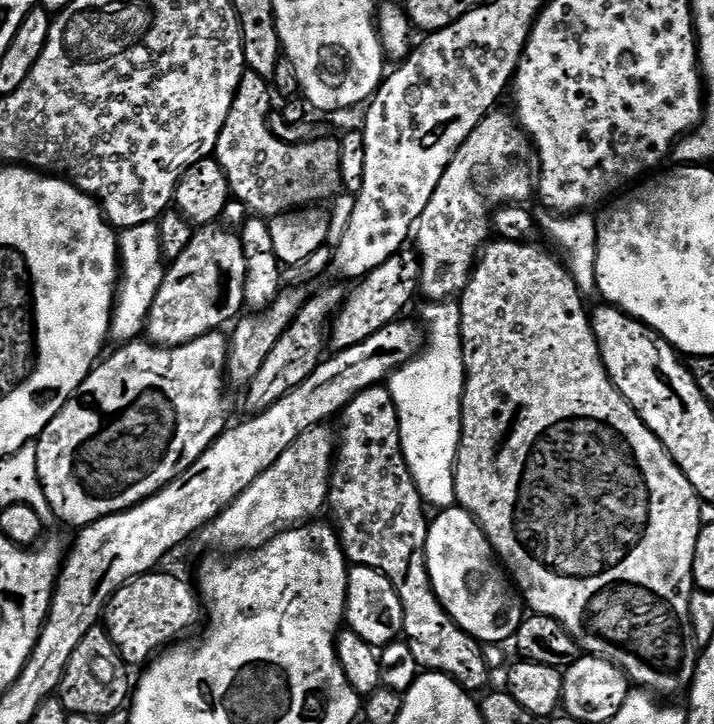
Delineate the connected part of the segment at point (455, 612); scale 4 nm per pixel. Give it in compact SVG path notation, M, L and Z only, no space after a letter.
M453 506L431 517L426 538L426 566L438 602L466 634L484 646L511 641L526 615L517 589L510 583L480 523L465 508Z

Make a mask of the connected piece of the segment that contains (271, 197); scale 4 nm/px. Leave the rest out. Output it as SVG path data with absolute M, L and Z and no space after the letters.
M231 112L231 114L232 124L224 124L218 134L214 158L226 174L229 193L235 199L237 196L249 208L248 212L253 217L271 218L303 210L309 206L319 205L321 203L319 200L328 200L336 191L341 191L340 141L336 138L333 140L313 138L300 143L288 144L274 135L264 136L264 140L260 140L260 152L264 152L264 156L260 156L260 172L256 172L256 180L252 180L252 148L248 148L248 144L252 144L252 116L244 120L244 112L240 112L240 116L236 116L236 112Z

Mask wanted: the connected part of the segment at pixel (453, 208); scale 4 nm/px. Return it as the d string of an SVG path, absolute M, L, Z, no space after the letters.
M493 110L462 142L462 146L454 154L454 158L444 167L442 178L430 198L426 202L426 210L422 210L418 223L414 228L414 244L420 251L420 288L428 295L427 299L439 302L464 291L468 278L482 251L490 240L490 217L497 206L523 205L523 200L533 199L534 168L528 165L534 156L534 149L524 129L516 123L511 115L501 110Z

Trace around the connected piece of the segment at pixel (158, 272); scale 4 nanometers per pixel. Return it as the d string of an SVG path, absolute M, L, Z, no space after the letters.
M155 223L123 229L118 236L120 250L120 273L118 291L112 310L111 339L116 342L131 342L141 335L150 306L166 271L166 261L160 255L160 229Z

